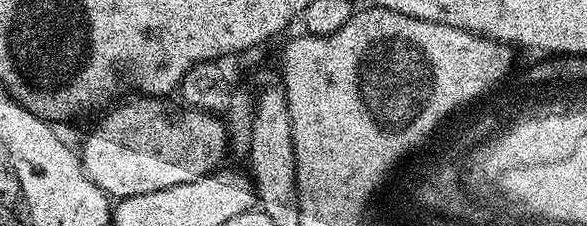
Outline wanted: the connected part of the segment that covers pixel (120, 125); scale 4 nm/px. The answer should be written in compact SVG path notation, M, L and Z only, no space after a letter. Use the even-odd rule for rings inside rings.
M138 96L135 102L116 107L80 146L88 176L111 199L140 196L160 188L172 188L172 184L188 184L188 180L196 180L223 165L222 157L228 154L225 121L217 113L170 101L174 100L166 96Z

